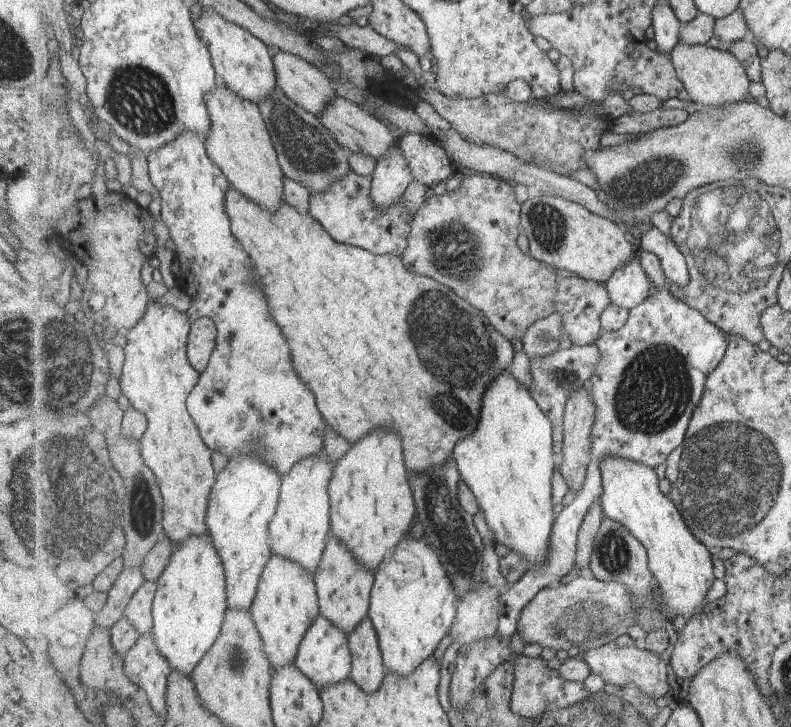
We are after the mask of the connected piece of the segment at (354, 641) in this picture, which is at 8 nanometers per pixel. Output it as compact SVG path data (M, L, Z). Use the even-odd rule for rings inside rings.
M369 616L365 617L348 635L353 656L353 680L365 688L365 692L377 692L385 680L387 668L379 648L377 629Z

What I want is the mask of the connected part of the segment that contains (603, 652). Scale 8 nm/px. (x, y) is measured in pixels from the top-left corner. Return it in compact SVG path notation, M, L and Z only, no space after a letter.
M615 642L584 652L592 672L603 678L607 690L625 685L637 685L644 693L649 693L655 698L661 698L661 696L667 696L670 693L669 685L667 685L667 661L663 662L657 653L654 654L646 649L642 650L635 645L619 648Z

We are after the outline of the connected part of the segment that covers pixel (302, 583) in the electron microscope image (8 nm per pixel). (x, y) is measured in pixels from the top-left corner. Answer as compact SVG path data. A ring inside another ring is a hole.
M274 554L265 569L260 582L260 591L251 611L264 640L272 668L276 669L289 661L295 661L305 633L320 614L320 600L314 574L302 564Z

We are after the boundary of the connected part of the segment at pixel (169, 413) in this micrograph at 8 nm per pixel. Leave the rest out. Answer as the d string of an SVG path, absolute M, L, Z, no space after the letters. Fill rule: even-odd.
M155 299L148 304L143 318L127 334L122 344L125 352L124 365L119 379L121 393L131 404L145 413L148 429L141 440L142 455L147 466L157 474L164 500L164 529L167 538L175 544L208 532L206 516L213 487L218 477L213 470L209 446L201 438L200 428L189 412L187 400L200 382L201 373L193 368L188 357L188 338L193 321L188 311L181 312L173 305L164 305Z

